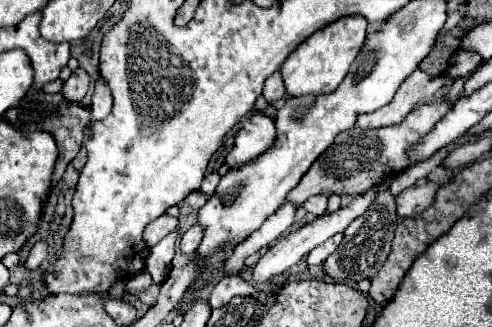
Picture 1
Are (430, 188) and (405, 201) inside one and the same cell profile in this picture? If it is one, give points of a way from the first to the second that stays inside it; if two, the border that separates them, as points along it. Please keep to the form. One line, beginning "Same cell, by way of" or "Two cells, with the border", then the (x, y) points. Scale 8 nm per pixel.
Same cell, by way of (417, 194)

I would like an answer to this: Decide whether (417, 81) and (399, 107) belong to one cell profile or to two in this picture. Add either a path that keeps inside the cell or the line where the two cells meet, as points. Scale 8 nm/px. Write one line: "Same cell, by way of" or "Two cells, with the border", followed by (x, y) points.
Same cell, by way of (411, 96)

